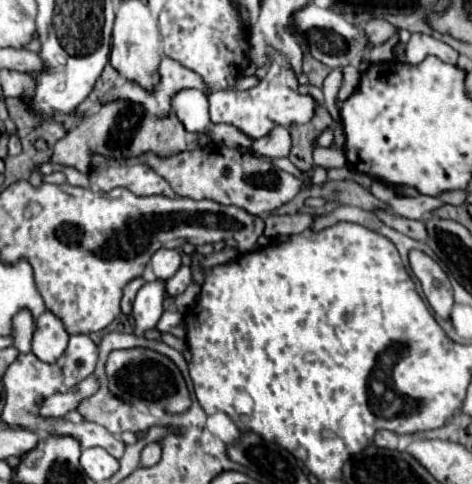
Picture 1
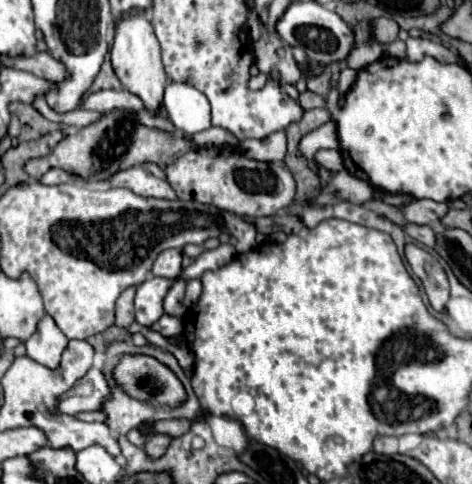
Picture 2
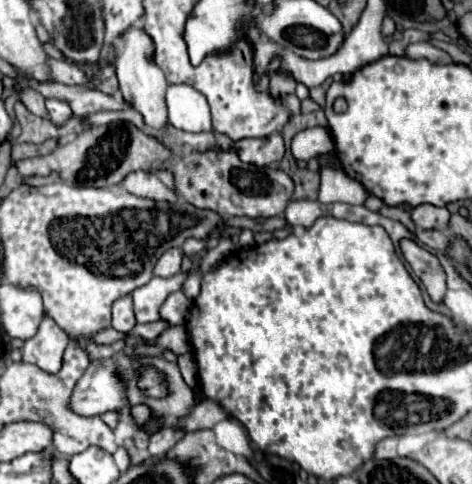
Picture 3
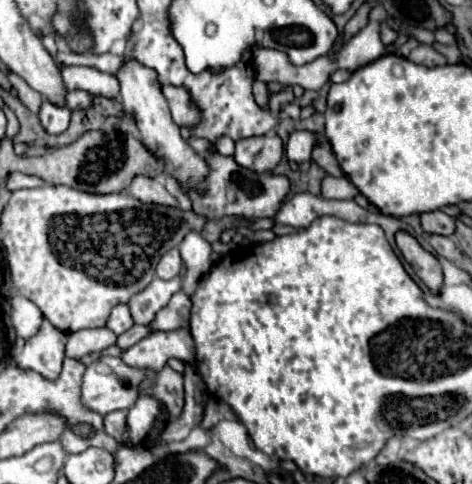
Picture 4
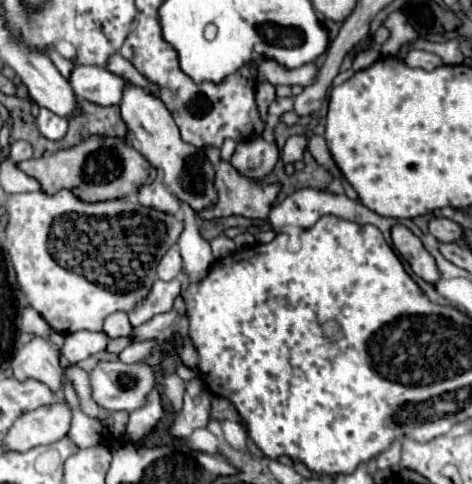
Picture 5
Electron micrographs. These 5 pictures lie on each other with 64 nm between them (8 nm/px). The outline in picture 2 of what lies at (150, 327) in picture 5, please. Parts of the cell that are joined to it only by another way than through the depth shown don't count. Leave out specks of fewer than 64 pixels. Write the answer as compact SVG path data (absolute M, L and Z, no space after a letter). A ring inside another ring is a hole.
M176 280L174 286L170 288L168 296L164 298L164 312L174 316L174 318L182 318L186 314L186 306L182 304L184 300L184 288L186 288L186 282L184 280Z

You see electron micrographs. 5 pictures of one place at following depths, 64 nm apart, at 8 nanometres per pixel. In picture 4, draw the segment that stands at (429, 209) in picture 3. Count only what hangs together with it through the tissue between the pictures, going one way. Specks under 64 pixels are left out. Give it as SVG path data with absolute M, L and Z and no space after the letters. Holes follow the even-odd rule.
M440 210L422 214L422 228L428 234L440 234L440 236L452 236L456 232L456 220Z

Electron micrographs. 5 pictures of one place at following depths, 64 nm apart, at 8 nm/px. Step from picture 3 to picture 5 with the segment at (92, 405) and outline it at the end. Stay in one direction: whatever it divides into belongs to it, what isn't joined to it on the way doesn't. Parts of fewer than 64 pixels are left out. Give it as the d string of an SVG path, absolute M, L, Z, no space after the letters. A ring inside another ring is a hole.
M120 360L114 362L100 362L92 372L90 372L90 382L92 382L92 392L94 400L98 402L100 408L104 410L138 410L146 404L148 394L152 388L158 384L158 374L154 366L150 366L146 360L140 360L136 364L122 364Z

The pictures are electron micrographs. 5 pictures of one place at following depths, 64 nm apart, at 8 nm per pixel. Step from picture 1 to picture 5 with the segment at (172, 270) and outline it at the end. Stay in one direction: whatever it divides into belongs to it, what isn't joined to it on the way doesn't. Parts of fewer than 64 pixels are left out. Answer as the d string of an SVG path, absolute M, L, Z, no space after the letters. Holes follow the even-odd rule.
M174 246L174 248L170 248L170 250L164 254L164 258L160 260L160 264L158 264L158 278L160 278L160 280L172 280L172 278L176 278L180 272L182 272L182 256L180 256L178 248Z

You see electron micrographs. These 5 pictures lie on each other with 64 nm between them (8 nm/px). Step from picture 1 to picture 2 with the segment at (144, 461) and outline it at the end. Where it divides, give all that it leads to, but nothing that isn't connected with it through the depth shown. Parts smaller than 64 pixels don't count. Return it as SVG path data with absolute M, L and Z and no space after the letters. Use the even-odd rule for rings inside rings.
M154 434L154 436L148 438L148 442L144 446L144 452L150 458L160 458L166 452L166 448L170 446L170 442L172 442L170 436L166 436L166 434Z

